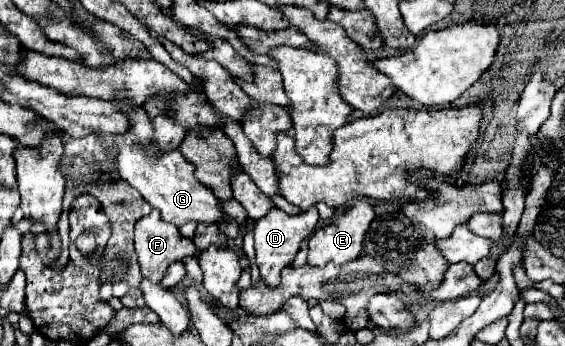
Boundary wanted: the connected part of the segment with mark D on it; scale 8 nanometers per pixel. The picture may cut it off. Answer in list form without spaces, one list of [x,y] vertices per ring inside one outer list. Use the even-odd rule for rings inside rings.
[[[311,207],[309,211],[303,211],[299,215],[287,215],[281,209],[273,209],[269,211],[267,217],[255,223],[255,263],[267,287],[277,287],[281,283],[281,271],[293,263],[301,241],[313,235],[317,223],[319,223],[317,207]]]

